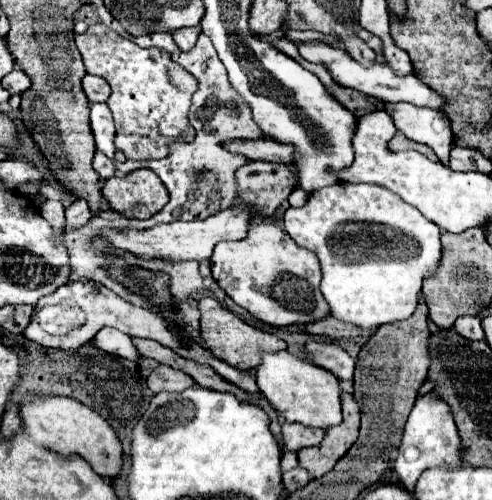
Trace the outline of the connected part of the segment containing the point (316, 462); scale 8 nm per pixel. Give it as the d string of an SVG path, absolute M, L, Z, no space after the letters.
M342 394L342 414L344 422L340 426L328 428L320 446L298 452L298 462L310 474L310 478L322 478L326 472L330 472L356 442L360 428L360 406L352 394Z

